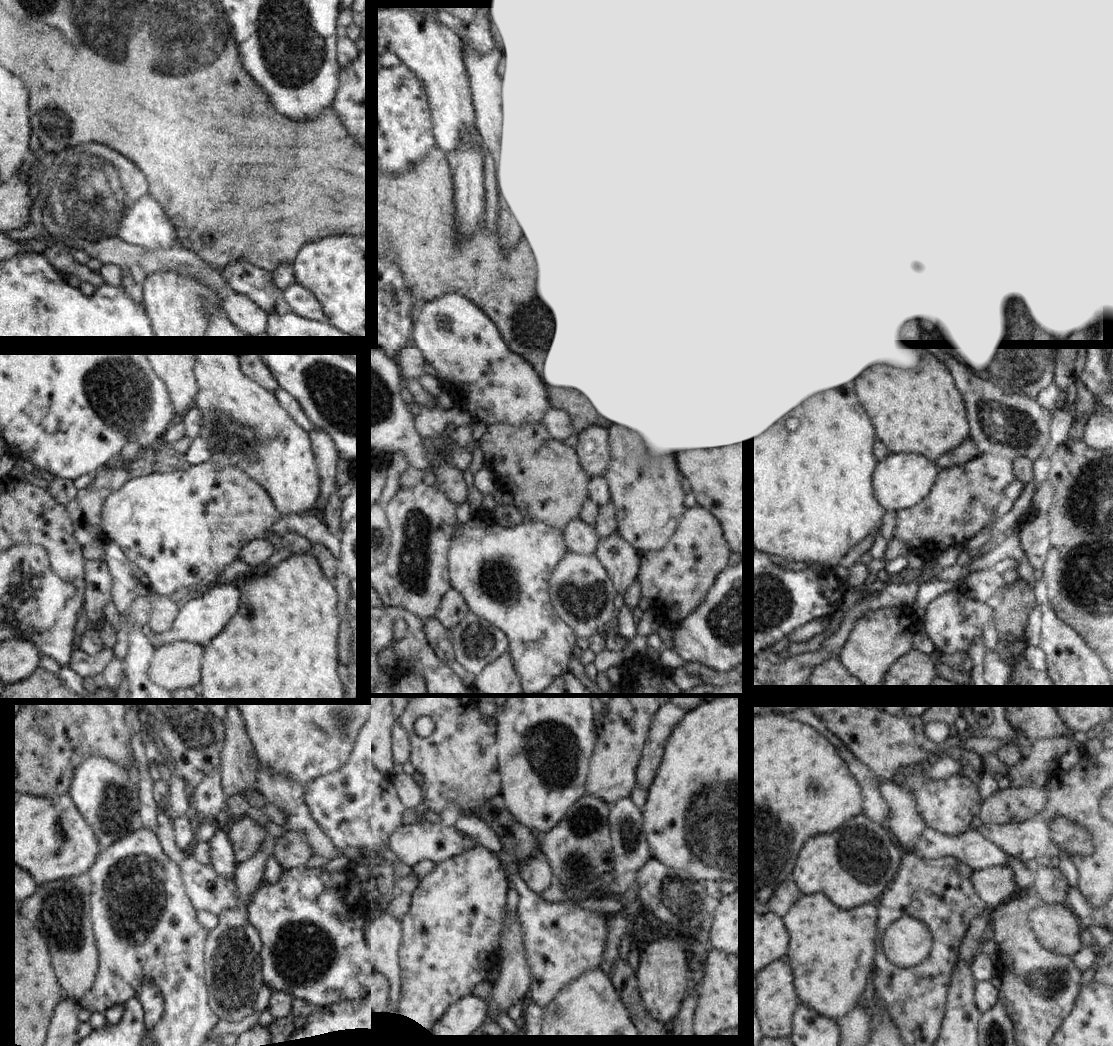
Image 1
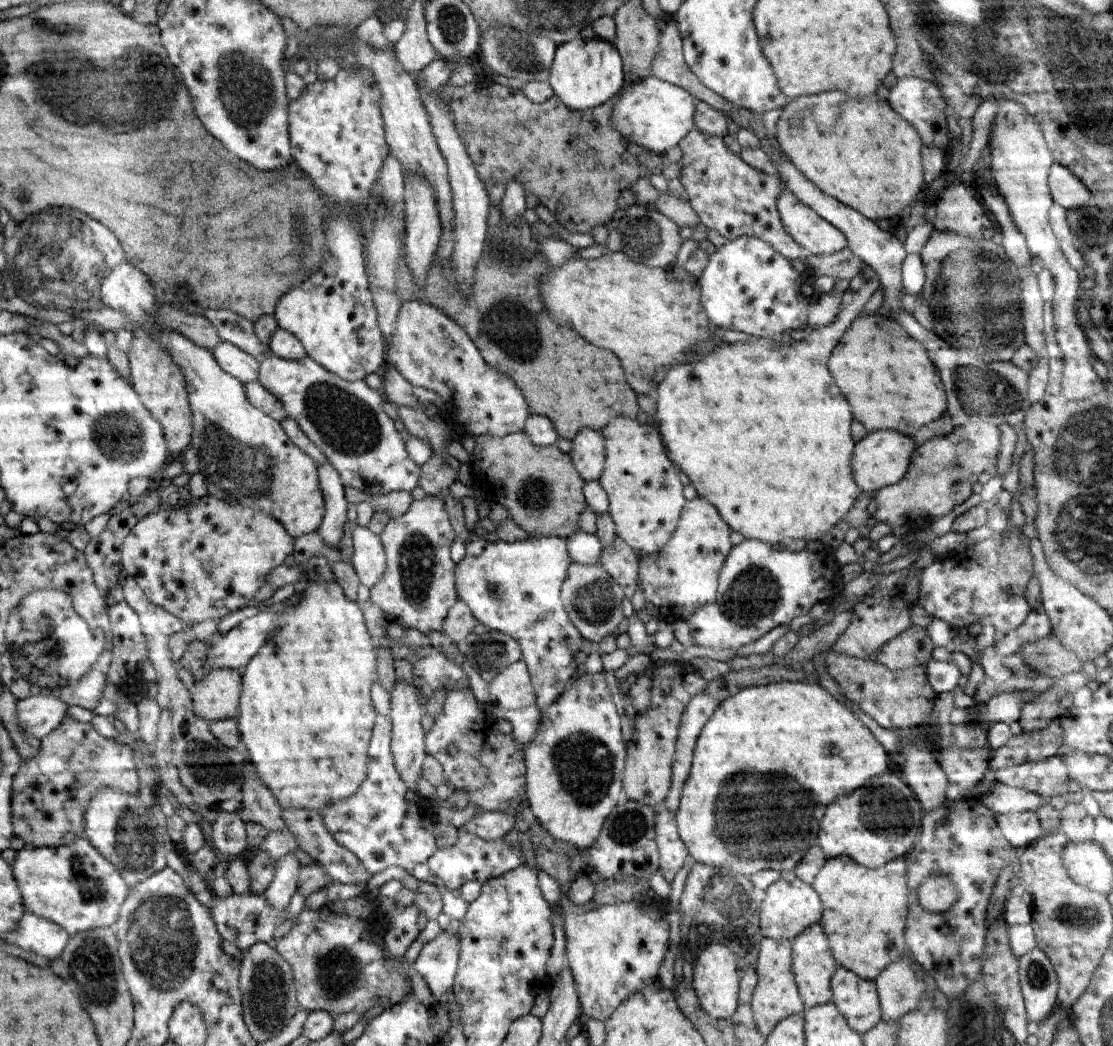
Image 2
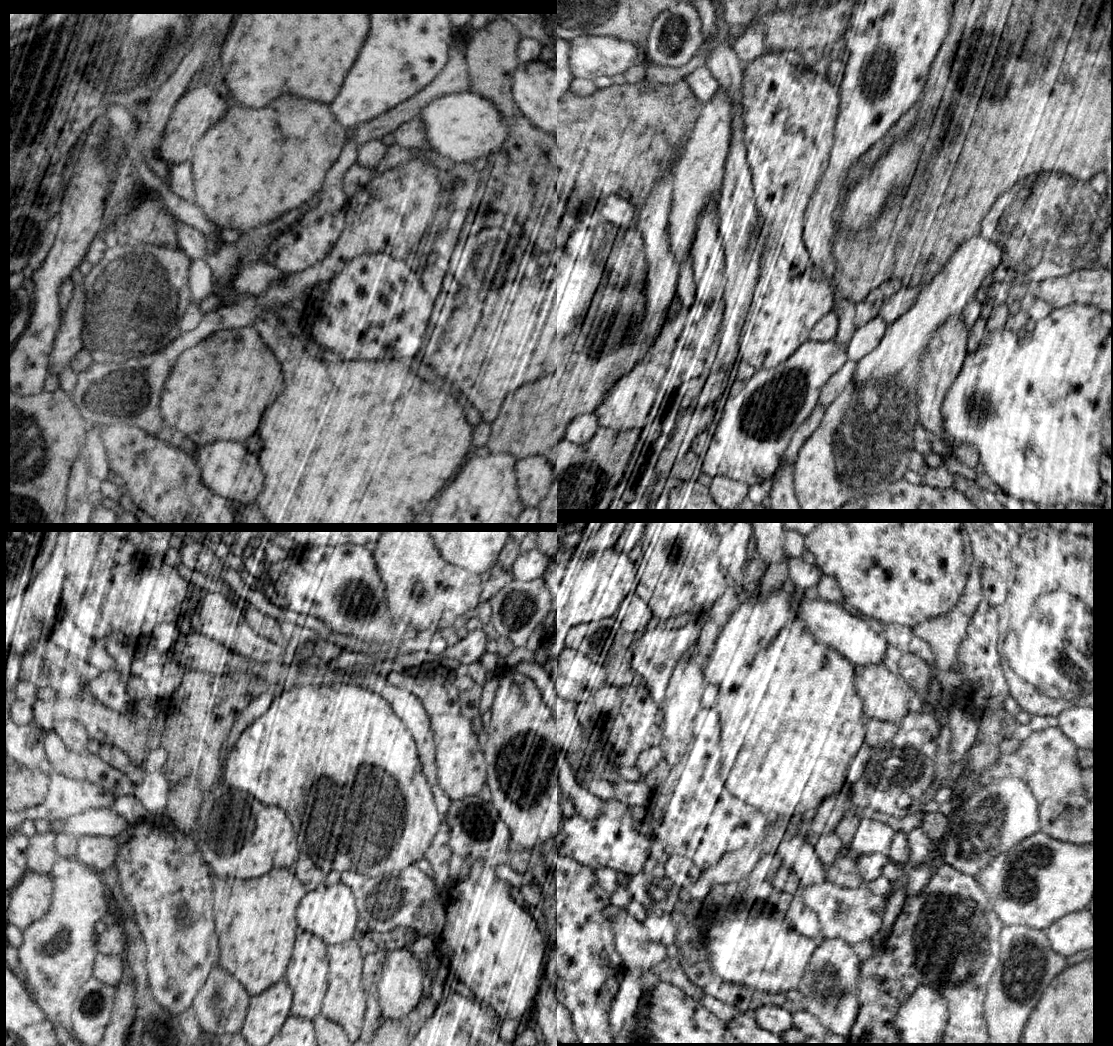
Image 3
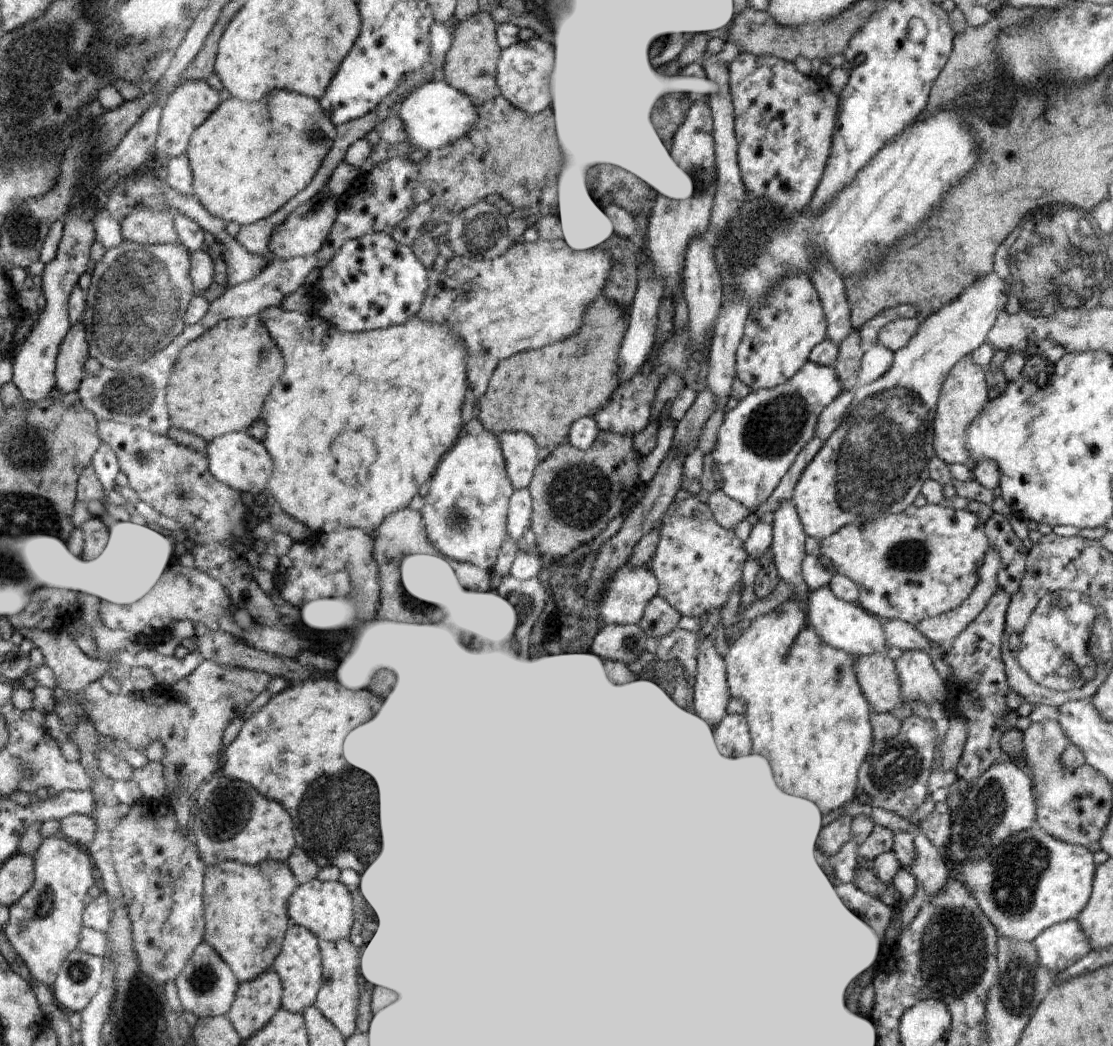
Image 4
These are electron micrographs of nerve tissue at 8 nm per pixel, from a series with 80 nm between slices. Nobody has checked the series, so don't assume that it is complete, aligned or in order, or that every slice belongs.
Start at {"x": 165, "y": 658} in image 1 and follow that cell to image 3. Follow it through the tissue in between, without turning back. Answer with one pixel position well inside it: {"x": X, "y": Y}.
{"x": 886, "y": 696}

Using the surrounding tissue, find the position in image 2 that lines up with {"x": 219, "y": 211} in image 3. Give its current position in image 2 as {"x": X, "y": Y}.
{"x": 895, "y": 202}

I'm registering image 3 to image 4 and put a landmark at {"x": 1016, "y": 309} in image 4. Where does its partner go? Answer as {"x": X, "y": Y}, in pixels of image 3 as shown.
{"x": 1001, "y": 273}

